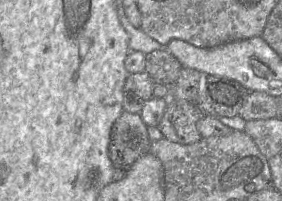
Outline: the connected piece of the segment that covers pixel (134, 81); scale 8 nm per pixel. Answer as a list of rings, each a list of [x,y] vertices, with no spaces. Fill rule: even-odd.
[[[144,71],[128,74],[123,86],[123,111],[140,113],[146,101],[153,96],[154,81]]]

